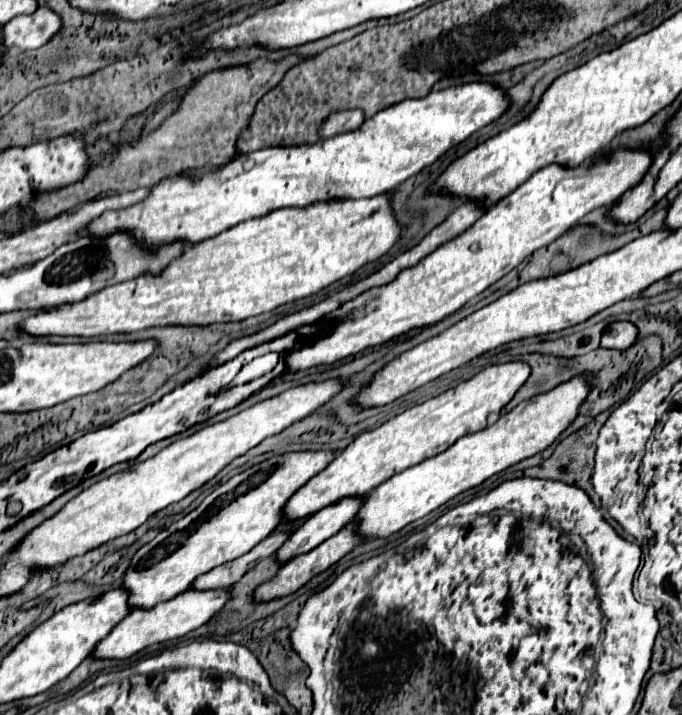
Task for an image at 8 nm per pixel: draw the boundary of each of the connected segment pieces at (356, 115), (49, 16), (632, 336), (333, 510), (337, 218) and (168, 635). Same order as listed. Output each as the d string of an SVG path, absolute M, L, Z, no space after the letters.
M345 110L345 112L335 112L331 114L325 124L319 130L321 138L329 138L329 136L337 136L343 132L351 132L355 128L359 128L359 124L363 122L363 112L361 110Z
M41 6L29 16L17 16L3 26L5 46L19 46L21 50L41 48L61 30L61 16L51 8Z
M613 322L601 338L601 348L629 348L637 340L637 328L631 322Z
M343 498L337 504L331 504L317 514L309 516L293 534L283 542L283 546L275 552L275 560L285 564L299 554L305 554L317 548L327 538L335 536L341 528L345 528L357 514L361 506L361 498Z
M381 194L367 200L331 200L317 202L307 208L285 208L275 210L267 216L247 220L235 228L221 232L209 240L203 240L185 250L183 256L171 260L171 266L159 274L141 274L129 282L101 288L87 296L79 304L61 304L49 310L41 310L35 316L19 322L19 330L29 336L105 336L105 334L129 334L153 326L209 326L215 322L239 322L249 316L271 312L281 304L311 296L325 286L353 274L367 262L383 256L399 238L401 228L397 226L389 196Z
M185 590L183 594L179 594L167 602L161 602L161 604L153 606L151 610L131 610L121 620L121 624L115 626L107 634L107 640L99 642L99 648L95 648L91 658L95 658L95 660L107 660L107 658L109 660L125 660L125 658L131 658L133 654L137 654L139 650L143 650L151 644L181 638L187 632L209 622L209 618L213 618L225 606L227 600L229 600L229 590L223 590L223 592Z

